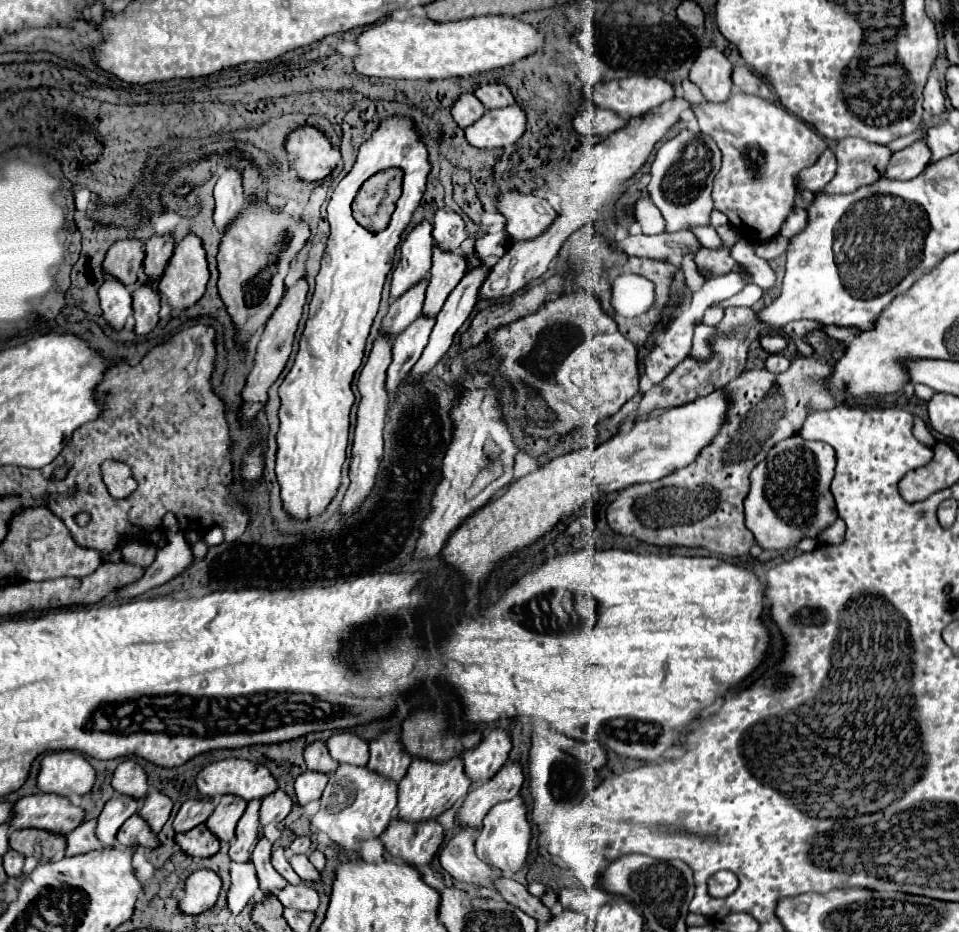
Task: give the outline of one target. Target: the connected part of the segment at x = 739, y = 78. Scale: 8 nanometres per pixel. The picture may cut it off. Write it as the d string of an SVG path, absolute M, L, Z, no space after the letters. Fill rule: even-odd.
M733 66L733 84L735 88L739 88L741 92L747 92L747 94L755 94L755 96L761 96L761 98L773 98L771 94L771 88L767 86L767 82L761 80L759 74L755 74L751 68L747 66Z

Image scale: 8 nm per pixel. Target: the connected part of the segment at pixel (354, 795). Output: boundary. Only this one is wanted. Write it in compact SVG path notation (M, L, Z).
M339 764L337 770L329 776L327 788L321 796L321 808L313 816L311 824L327 834L335 844L345 850L357 850L359 840L369 840L381 836L389 826L389 820L395 816L397 808L397 782L369 770L367 766Z

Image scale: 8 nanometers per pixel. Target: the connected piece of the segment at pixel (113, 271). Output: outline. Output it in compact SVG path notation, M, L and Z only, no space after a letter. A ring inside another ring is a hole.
M121 240L119 244L113 244L113 248L109 248L103 262L103 274L113 276L125 286L131 286L141 278L143 260L145 252L139 240Z

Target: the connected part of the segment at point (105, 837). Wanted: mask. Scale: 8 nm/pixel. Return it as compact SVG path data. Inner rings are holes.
M117 794L111 800L107 800L97 820L97 838L103 842L103 846L113 846L117 842L115 840L117 830L129 816L137 812L137 808L139 808L139 802L131 796Z

